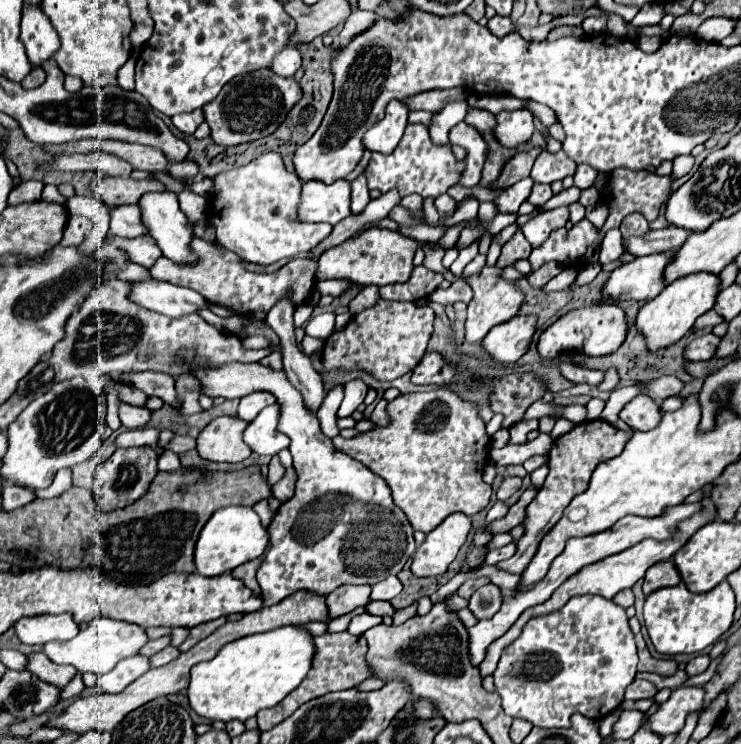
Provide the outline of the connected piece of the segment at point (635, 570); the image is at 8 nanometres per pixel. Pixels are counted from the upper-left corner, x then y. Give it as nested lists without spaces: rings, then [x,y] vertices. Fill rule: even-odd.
[[[710,498],[704,500],[704,506],[708,506],[708,510],[704,510],[704,514],[698,514],[696,518],[688,518],[688,522],[684,522],[684,526],[680,526],[680,530],[684,530],[684,538],[672,538],[672,540],[664,540],[664,542],[656,542],[656,540],[640,542],[640,544],[636,544],[636,546],[632,546],[632,548],[628,548],[628,550],[624,550],[624,552],[620,552],[620,554],[608,556],[608,558],[604,558],[604,560],[600,560],[600,562],[594,562],[594,564],[588,564],[588,566],[584,566],[580,572],[576,572],[572,578],[568,578],[560,588],[556,588],[554,594],[552,594],[546,602],[528,608],[504,636],[500,636],[498,640],[494,640],[494,642],[488,646],[486,658],[484,658],[484,662],[480,662],[480,674],[482,674],[482,678],[490,676],[490,674],[496,670],[496,664],[498,664],[498,658],[500,658],[502,650],[518,638],[518,634],[522,632],[524,624],[526,624],[532,616],[542,616],[542,614],[550,614],[550,612],[554,612],[554,610],[560,610],[572,596],[586,594],[586,592],[588,592],[588,594],[600,594],[600,596],[604,596],[604,598],[612,598],[616,592],[620,592],[620,590],[624,590],[624,588],[632,588],[640,578],[644,578],[646,570],[648,570],[654,562],[672,558],[674,552],[680,550],[680,548],[686,544],[686,540],[688,540],[698,528],[702,528],[704,524],[708,524],[708,522],[712,522],[712,520],[716,518],[716,508],[714,508],[714,504],[712,504]]]

